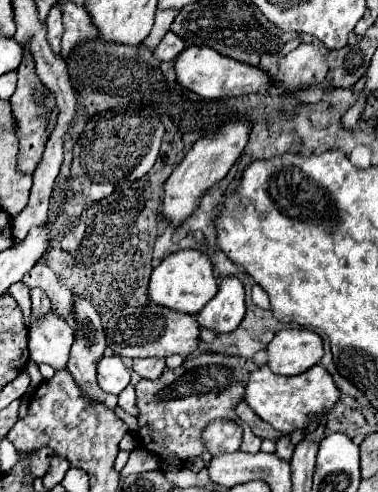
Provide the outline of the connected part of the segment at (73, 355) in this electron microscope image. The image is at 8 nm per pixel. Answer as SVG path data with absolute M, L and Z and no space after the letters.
M74 295L74 303L72 303L72 317L74 317L74 345L70 349L70 359L68 359L68 371L74 375L74 381L78 385L82 385L84 393L90 395L92 399L102 401L108 409L114 409L118 403L118 397L104 393L98 383L96 383L96 361L104 355L106 349L106 337L104 337L104 327L102 327L102 319L100 313L94 309L92 301L82 297L82 295Z

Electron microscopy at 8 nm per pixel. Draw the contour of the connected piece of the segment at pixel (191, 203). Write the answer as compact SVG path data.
M236 121L224 125L214 137L204 137L192 145L188 155L182 159L182 163L172 171L172 175L164 183L162 191L162 203L160 203L160 215L172 225L178 227L182 225L200 205L200 199L204 193L218 183L220 179L226 177L230 167L236 163L236 159L242 155L246 143L248 143L248 125L246 121Z

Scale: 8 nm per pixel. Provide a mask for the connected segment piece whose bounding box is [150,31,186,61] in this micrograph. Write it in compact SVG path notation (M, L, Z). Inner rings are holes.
M168 31L168 33L162 37L162 41L160 41L154 49L150 49L150 51L152 51L154 57L158 57L160 61L172 61L184 47L186 47L184 41L182 41L176 33Z

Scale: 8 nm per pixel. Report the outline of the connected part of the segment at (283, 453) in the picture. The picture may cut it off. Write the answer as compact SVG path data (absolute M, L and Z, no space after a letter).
M282 435L278 441L276 441L276 455L280 459L290 459L292 457L292 451L294 451L294 445L290 441L288 435Z

